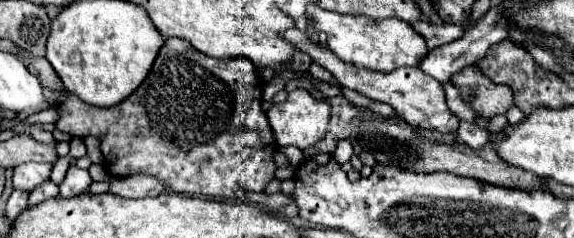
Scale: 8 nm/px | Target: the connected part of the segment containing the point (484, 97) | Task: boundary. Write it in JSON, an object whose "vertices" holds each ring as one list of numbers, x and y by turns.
{"vertices":[[466,66,454,74,451,82,460,92,462,100,470,104,480,116,496,116,506,114,506,110,514,104,512,88,506,84,494,84,478,68]]}

